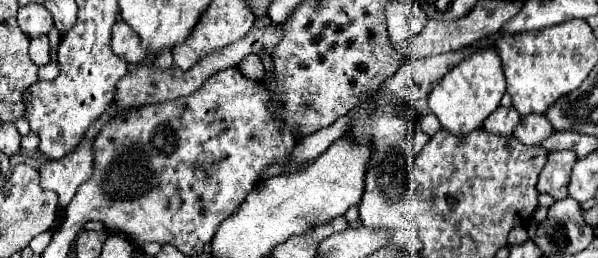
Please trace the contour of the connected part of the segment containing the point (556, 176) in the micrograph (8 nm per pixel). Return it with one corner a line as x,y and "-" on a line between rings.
572,150
550,152
548,162
538,178
538,192
546,192
554,200
566,198
570,172
572,172
572,166
576,164
576,160
578,160
578,156

